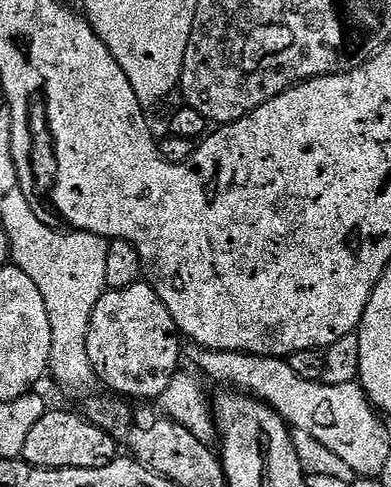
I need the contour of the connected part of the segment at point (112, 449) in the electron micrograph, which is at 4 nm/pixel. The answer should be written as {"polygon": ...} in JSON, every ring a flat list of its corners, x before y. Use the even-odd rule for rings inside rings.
{"polygon":[[46,410,42,419,27,434,20,458,26,459,31,465,47,469,99,469,118,458,118,440,104,427,90,421,84,414,81,415,72,415,69,411]]}

